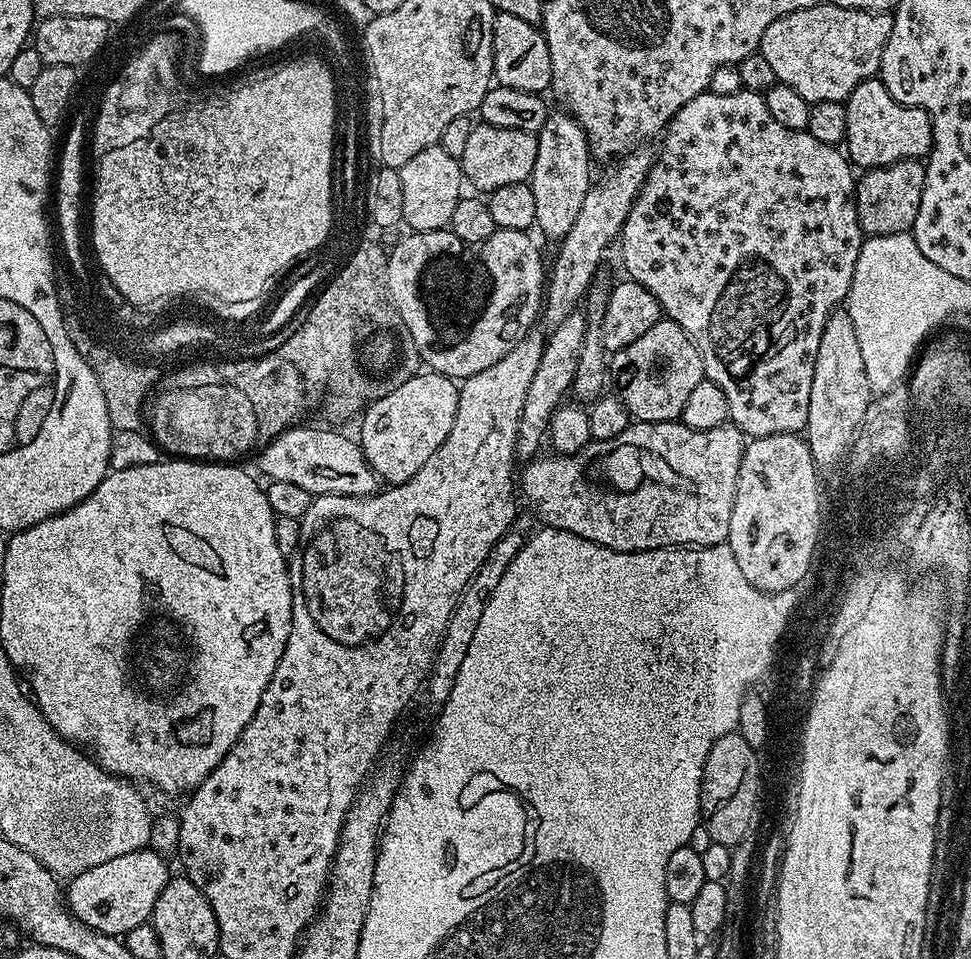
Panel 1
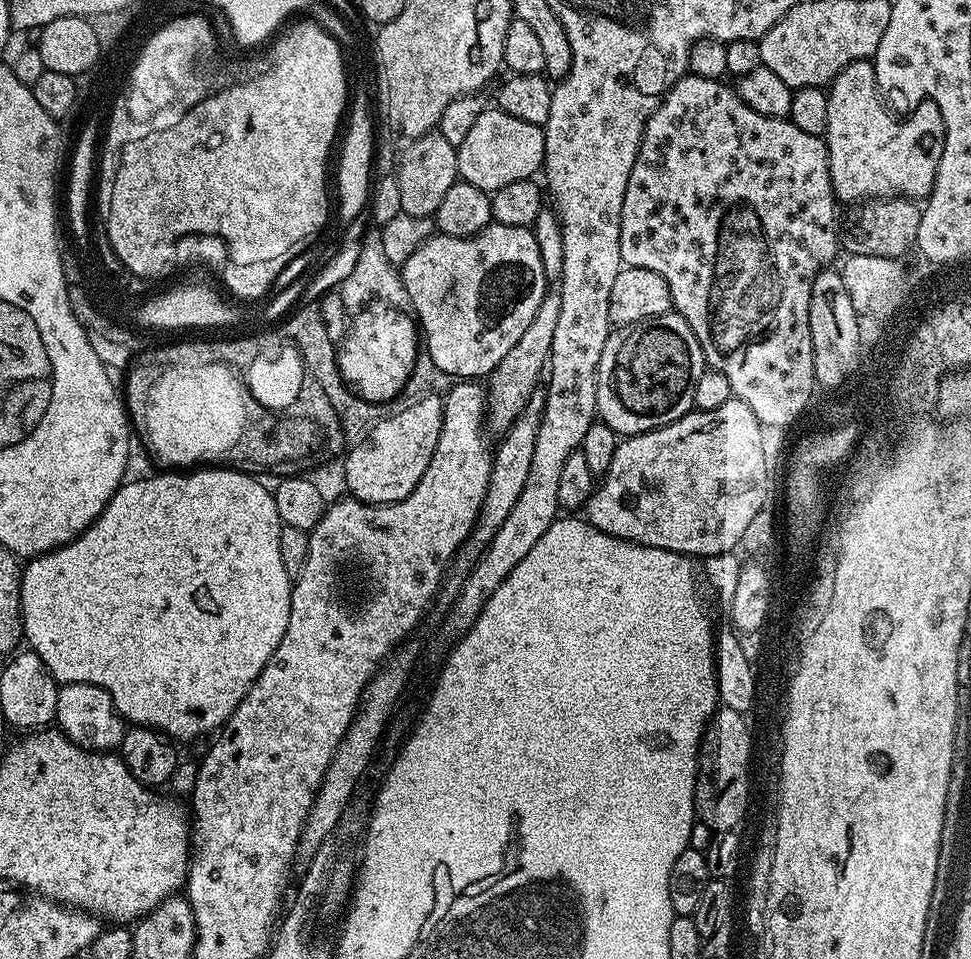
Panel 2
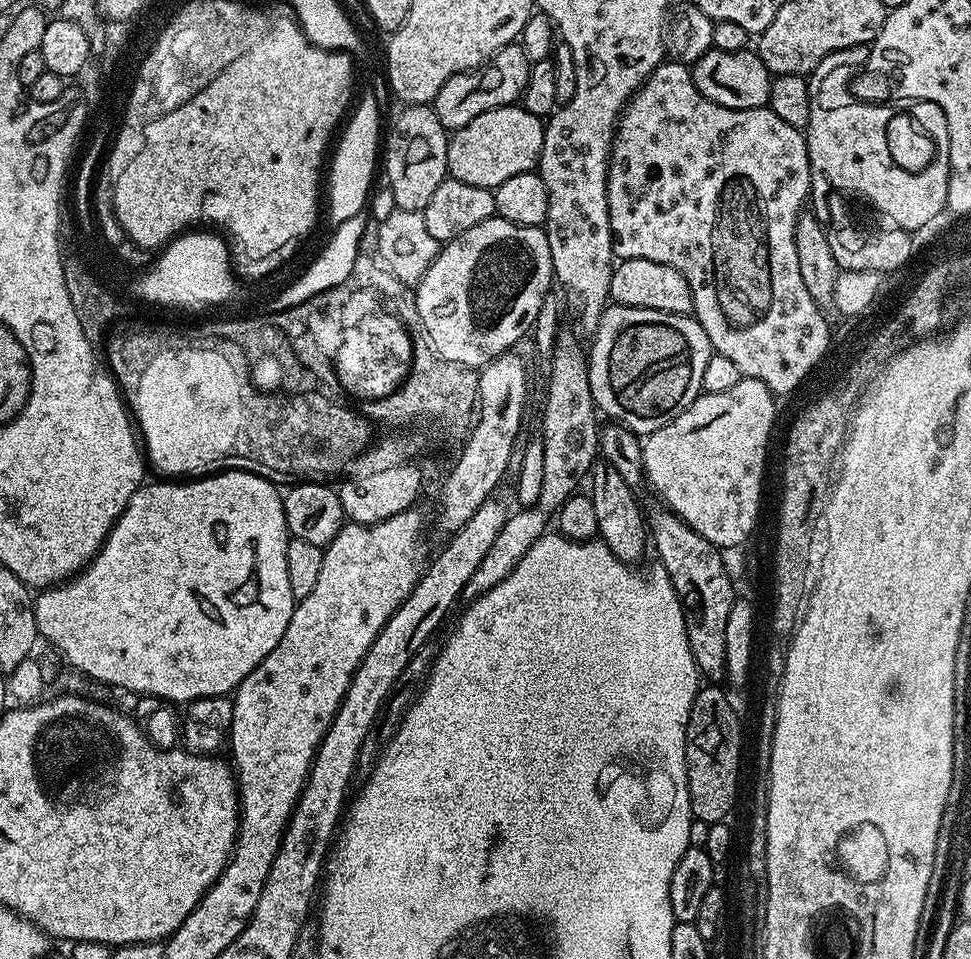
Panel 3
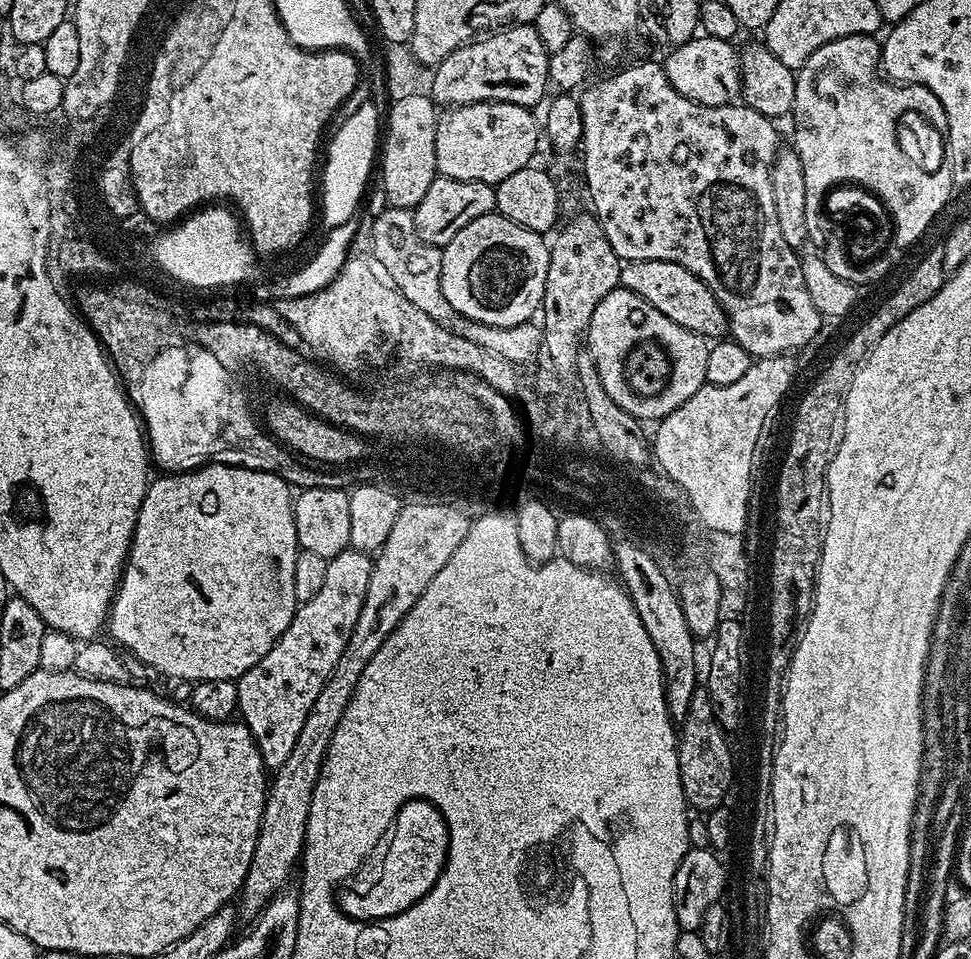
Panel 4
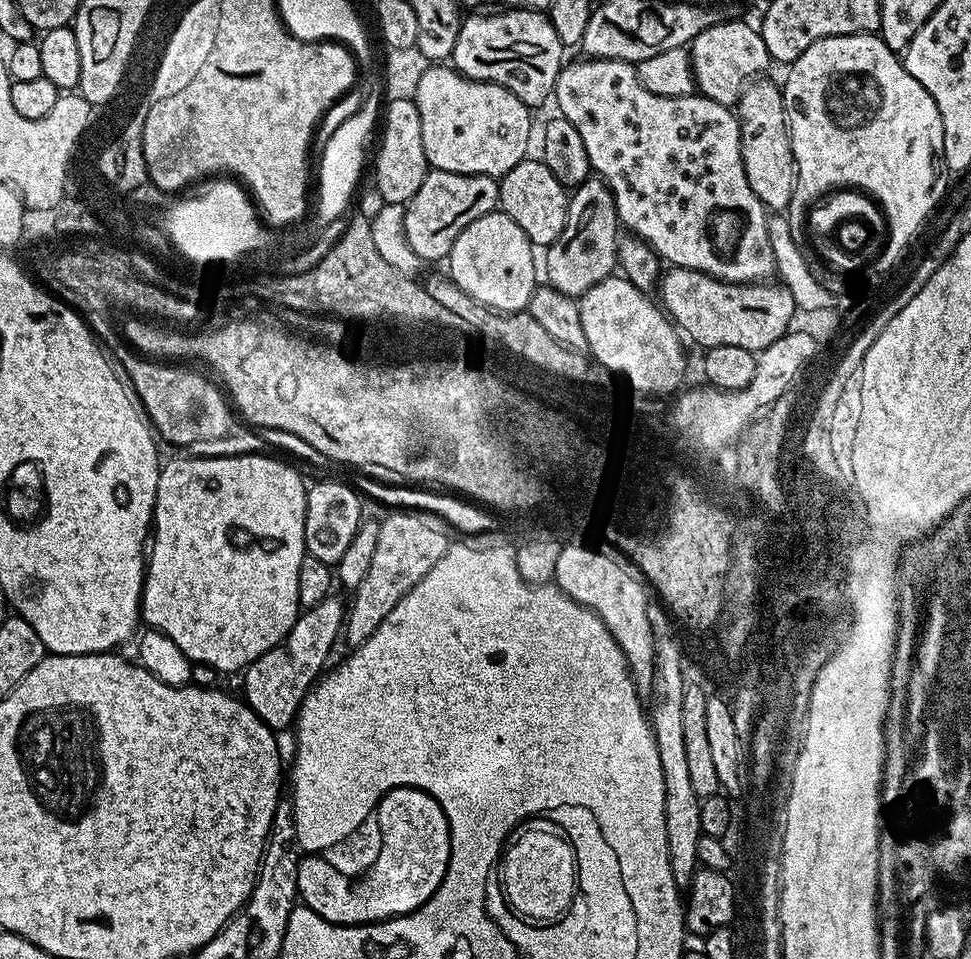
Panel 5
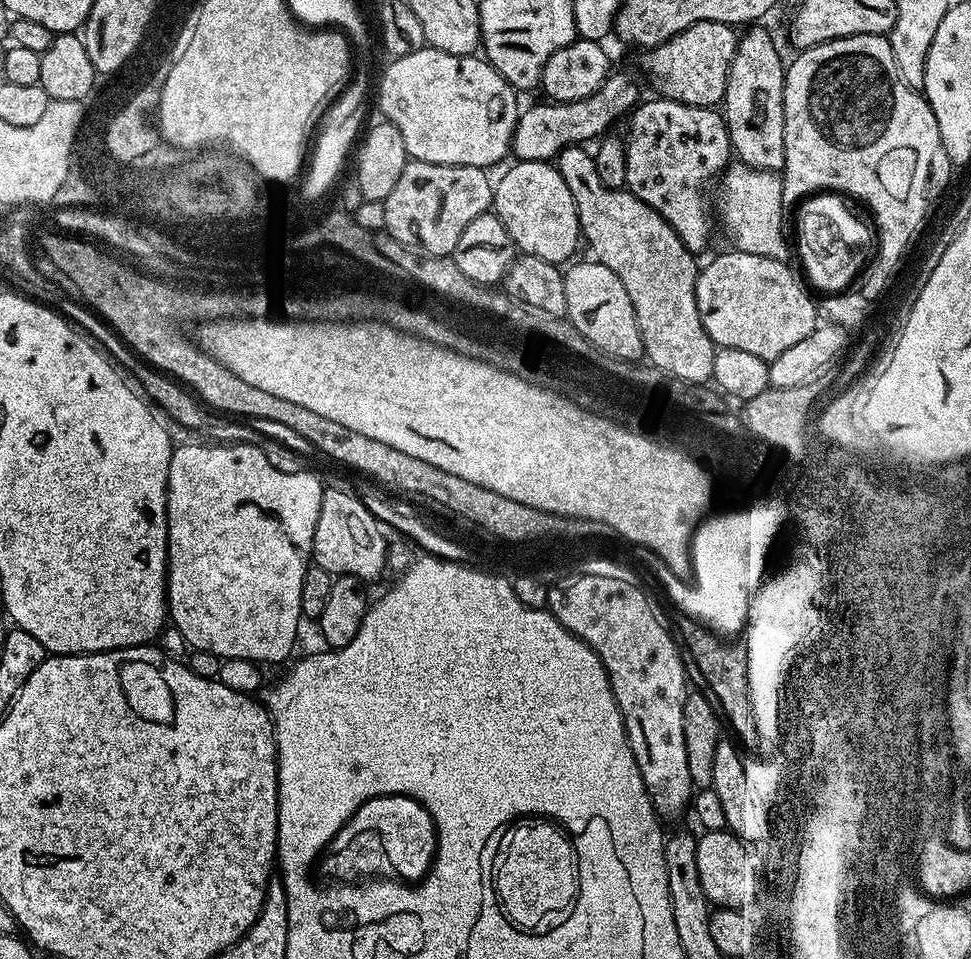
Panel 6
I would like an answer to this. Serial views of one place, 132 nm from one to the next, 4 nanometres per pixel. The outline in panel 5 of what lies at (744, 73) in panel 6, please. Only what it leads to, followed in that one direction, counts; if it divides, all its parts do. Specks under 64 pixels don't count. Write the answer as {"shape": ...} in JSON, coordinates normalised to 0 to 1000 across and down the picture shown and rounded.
{"shape":[[[779,81],[766,89],[766,96],[756,109],[756,116],[762,122],[764,173],[768,177],[768,190],[772,190],[772,198],[781,202],[781,206],[792,222],[803,223],[812,218],[814,206],[818,202],[820,170],[814,152],[804,89],[794,88],[787,82],[791,81]]]}

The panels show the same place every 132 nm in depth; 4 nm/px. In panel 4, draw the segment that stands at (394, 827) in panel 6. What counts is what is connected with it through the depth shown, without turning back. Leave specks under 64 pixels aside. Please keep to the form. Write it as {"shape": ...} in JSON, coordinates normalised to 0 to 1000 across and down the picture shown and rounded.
{"shape":[[[426,833],[416,837],[409,849],[408,876],[398,897],[395,916],[381,930],[377,938],[371,938],[367,932],[356,932],[352,936],[354,947],[363,955],[381,957],[411,952],[412,949],[429,943],[449,923],[450,916],[461,895],[462,868],[454,847],[441,834]]]}

